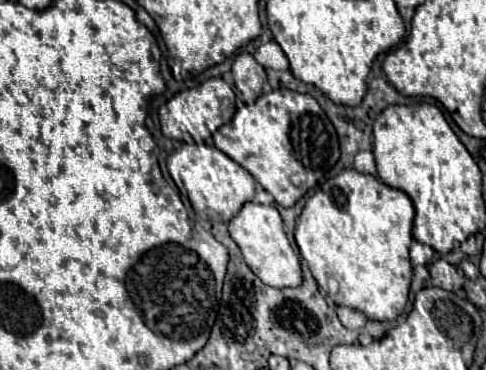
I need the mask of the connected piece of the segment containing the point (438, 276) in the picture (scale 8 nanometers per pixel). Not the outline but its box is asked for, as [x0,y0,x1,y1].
[427,258,463,292]

